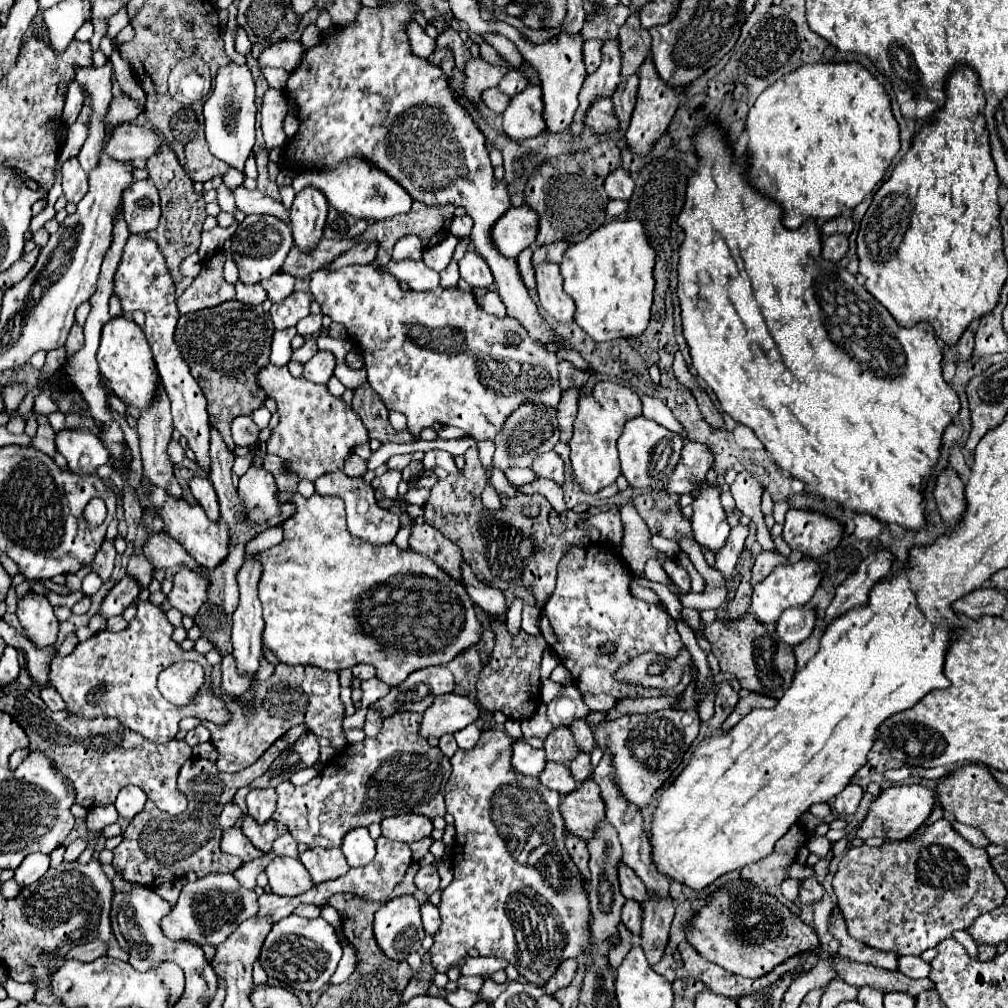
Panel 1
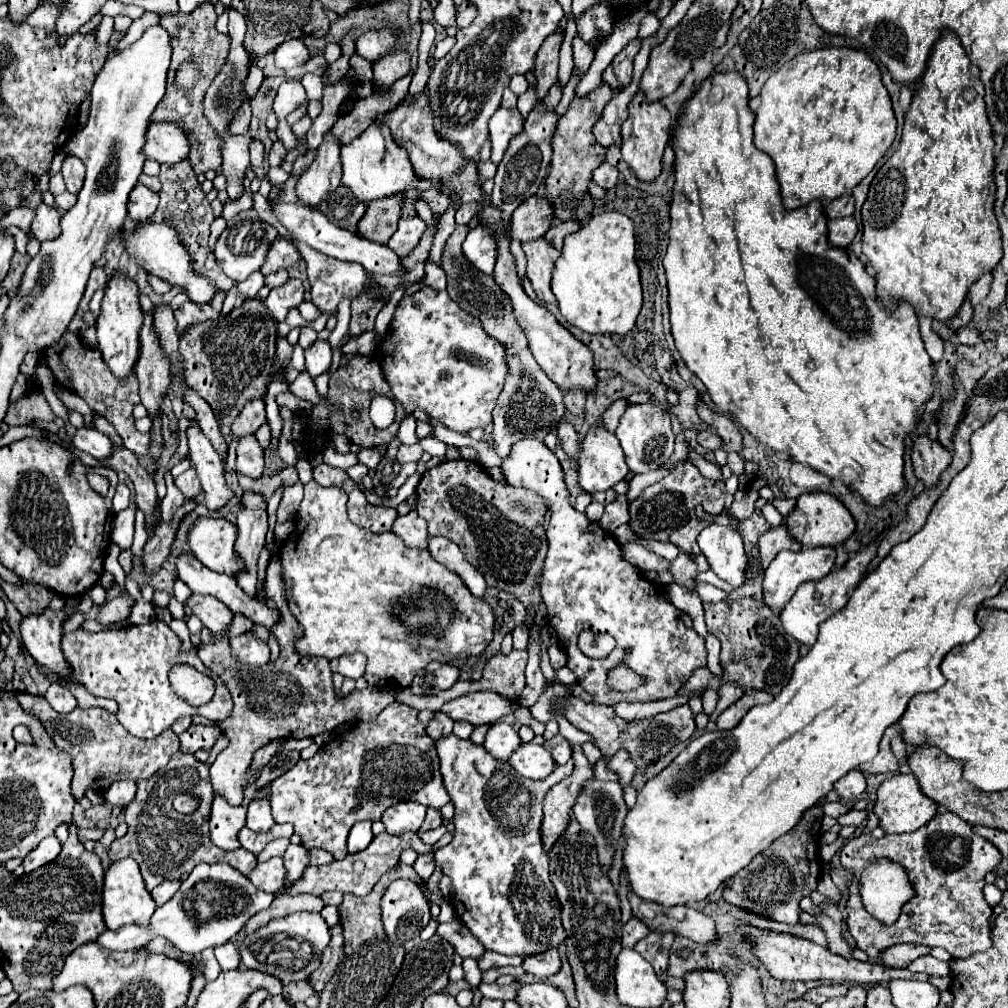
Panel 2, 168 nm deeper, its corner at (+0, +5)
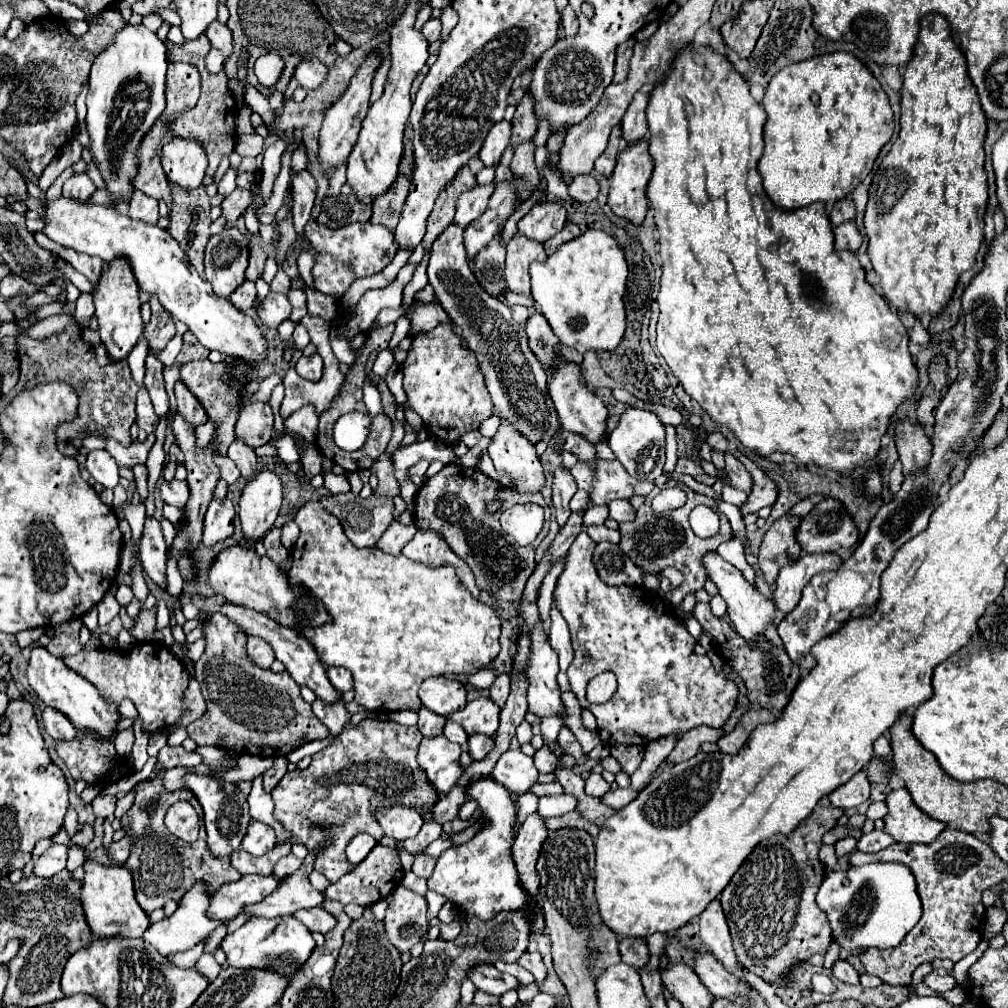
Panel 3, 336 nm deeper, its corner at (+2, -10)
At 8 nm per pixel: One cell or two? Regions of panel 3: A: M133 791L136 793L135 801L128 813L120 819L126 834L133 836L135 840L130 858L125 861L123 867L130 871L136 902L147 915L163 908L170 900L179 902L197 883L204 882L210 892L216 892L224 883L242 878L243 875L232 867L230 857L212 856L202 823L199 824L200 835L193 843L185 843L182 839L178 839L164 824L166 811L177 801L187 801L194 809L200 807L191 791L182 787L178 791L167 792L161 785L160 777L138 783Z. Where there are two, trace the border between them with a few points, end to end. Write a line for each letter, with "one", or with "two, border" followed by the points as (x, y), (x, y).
A: one

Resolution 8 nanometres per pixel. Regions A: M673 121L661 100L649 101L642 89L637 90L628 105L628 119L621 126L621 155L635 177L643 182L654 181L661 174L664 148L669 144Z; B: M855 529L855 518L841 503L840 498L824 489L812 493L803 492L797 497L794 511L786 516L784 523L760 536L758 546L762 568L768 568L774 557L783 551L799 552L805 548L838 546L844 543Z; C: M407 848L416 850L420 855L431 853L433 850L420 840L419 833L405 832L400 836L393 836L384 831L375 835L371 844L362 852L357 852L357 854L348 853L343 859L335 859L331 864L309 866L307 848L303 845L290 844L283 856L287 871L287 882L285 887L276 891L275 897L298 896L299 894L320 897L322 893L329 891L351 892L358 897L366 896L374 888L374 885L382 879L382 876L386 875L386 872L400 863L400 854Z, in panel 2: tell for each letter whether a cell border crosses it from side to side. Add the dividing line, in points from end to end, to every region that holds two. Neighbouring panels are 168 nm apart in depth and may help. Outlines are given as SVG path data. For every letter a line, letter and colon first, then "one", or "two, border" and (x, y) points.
A: one
B: two, border (784, 522), (787, 532), (801, 548)
C: two, border (307, 864), (301, 875), (285, 887)

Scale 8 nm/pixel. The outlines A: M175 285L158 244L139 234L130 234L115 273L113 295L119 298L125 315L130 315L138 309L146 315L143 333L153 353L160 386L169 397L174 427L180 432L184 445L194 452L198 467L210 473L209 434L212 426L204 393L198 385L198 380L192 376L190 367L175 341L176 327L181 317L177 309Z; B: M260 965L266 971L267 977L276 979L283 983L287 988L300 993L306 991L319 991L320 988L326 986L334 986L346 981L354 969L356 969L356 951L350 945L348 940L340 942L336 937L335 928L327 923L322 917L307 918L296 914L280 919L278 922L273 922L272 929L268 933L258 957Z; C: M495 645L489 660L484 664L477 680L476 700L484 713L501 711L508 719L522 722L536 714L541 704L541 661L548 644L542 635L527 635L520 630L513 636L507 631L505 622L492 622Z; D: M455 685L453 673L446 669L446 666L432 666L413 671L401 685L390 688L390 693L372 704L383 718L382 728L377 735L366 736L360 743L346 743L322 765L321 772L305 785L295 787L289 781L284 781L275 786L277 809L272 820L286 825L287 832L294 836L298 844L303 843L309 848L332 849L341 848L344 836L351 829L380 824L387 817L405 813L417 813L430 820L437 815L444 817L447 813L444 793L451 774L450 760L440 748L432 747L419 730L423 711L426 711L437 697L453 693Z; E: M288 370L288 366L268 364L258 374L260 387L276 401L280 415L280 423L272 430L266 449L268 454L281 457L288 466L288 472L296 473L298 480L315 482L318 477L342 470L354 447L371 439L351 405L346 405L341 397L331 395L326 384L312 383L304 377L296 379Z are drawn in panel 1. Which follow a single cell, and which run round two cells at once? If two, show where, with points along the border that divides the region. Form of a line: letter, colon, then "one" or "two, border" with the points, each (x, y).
A: one
B: two, border (342, 942), (341, 957), (328, 981), (329, 985)
C: one
D: two, border (422, 713), (404, 710), (393, 712), (383, 718)
E: one

